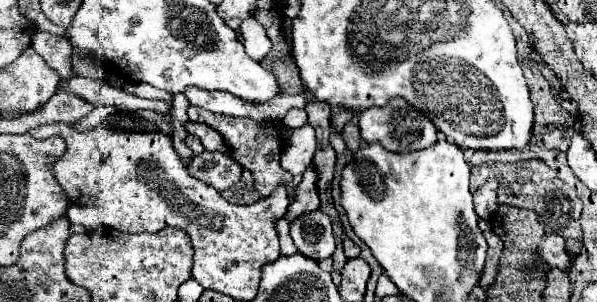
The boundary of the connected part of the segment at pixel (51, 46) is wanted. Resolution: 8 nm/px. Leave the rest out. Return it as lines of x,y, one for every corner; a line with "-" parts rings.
36,32
30,44
44,60
50,68
54,68
60,76
60,80
66,80
68,76
72,78
72,70
70,70
70,54
72,54
72,46
66,38
62,36
54,36
54,34
46,34
46,32

